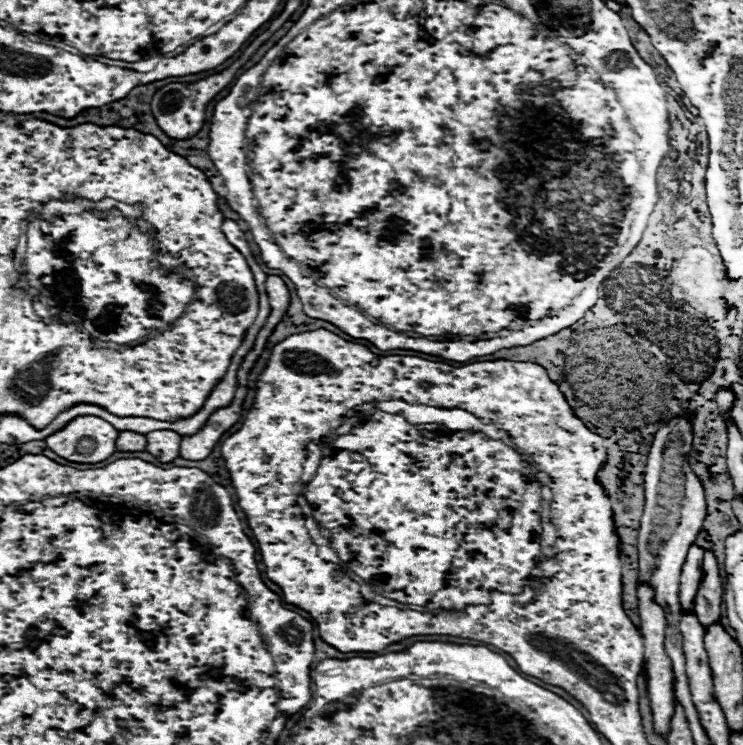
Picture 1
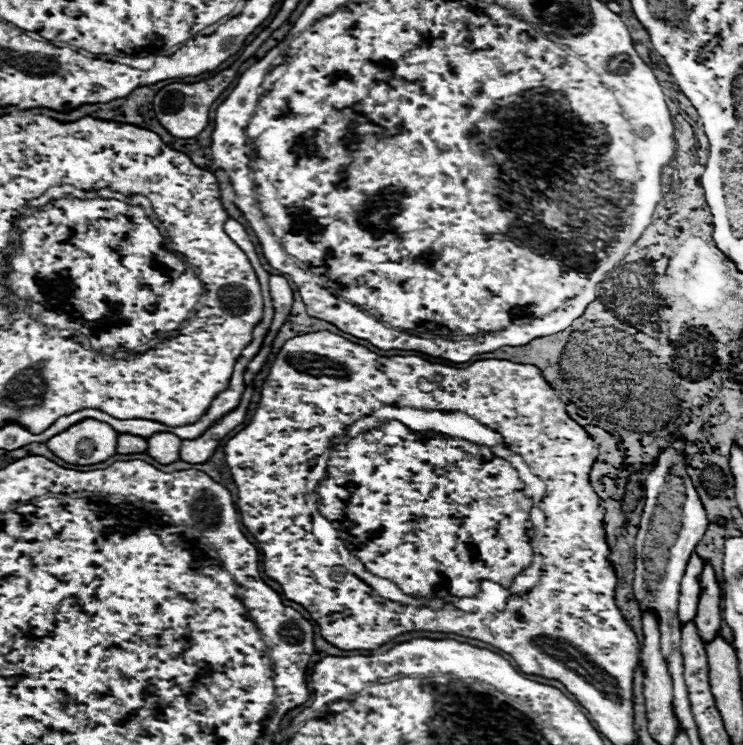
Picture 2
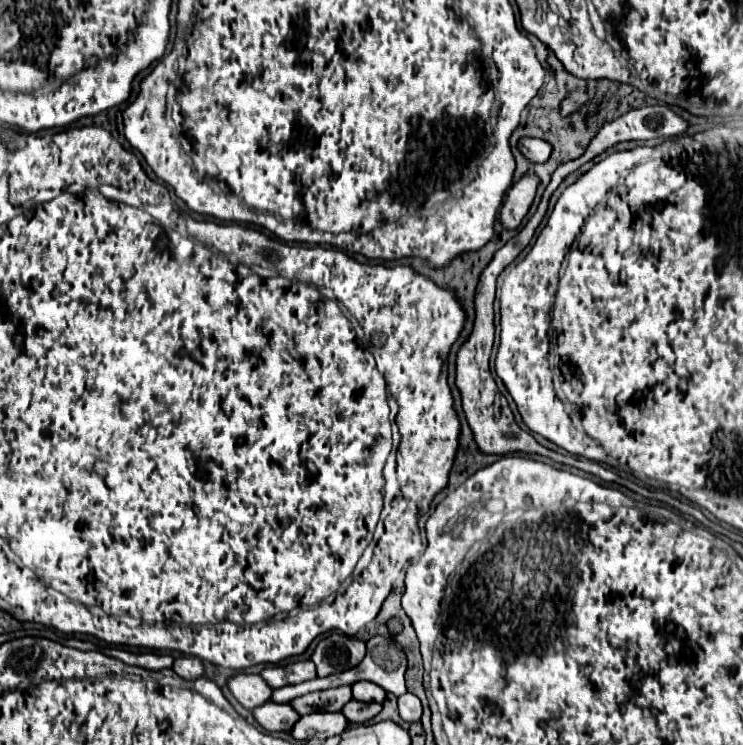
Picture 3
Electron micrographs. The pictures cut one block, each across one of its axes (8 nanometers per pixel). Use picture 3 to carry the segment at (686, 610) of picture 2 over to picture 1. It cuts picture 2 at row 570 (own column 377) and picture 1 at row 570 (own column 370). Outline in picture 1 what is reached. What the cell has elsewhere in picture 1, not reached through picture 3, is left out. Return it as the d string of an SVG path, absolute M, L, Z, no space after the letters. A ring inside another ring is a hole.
M696 544L690 546L690 552L686 556L686 562L682 566L682 578L680 578L680 608L682 612L694 610L694 598L698 592L698 584L702 578L702 548Z

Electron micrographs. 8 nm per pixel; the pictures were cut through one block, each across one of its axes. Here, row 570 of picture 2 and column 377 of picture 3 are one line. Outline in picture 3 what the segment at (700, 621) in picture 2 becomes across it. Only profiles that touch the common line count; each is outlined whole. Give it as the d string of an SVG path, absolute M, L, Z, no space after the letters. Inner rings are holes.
M350 700L350 702L342 708L344 716L346 716L350 722L356 722L356 724L368 722L368 720L374 718L380 710L382 710L382 704L378 704L378 702L360 702L360 700Z

